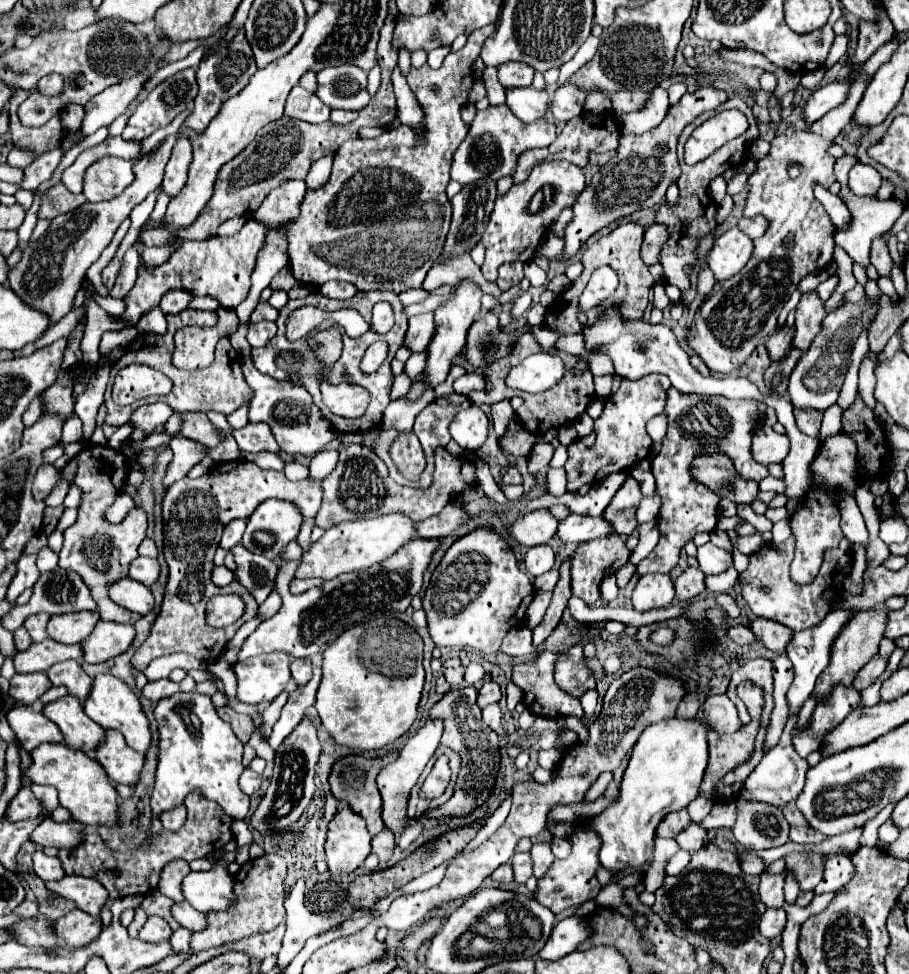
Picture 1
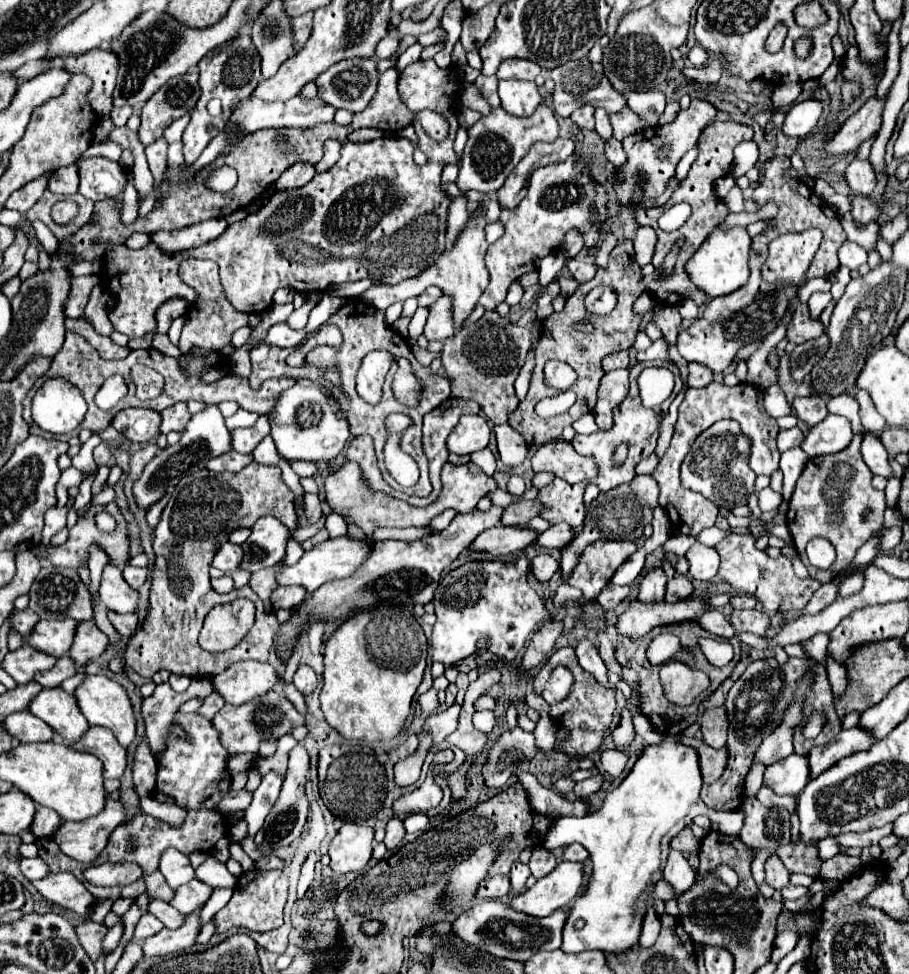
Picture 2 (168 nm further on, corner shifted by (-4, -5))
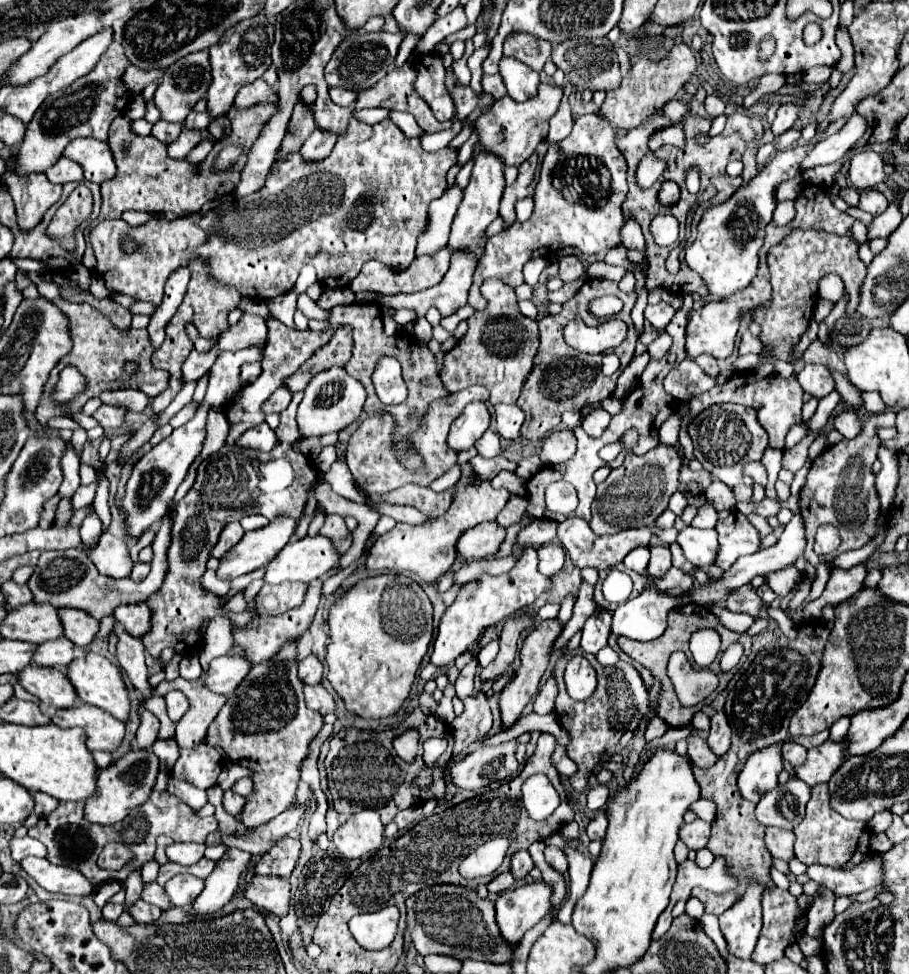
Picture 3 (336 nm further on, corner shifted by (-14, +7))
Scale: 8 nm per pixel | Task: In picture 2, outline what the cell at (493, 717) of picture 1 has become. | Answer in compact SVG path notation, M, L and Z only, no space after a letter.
M480 710L480 712L476 712L474 716L472 716L472 722L474 722L474 726L480 730L480 732L484 732L484 734L490 734L492 732L492 728L494 728L494 712L490 712L490 710Z

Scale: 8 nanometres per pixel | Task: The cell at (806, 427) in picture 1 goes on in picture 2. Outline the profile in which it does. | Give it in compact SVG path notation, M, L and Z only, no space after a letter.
M816 394L794 398L792 400L792 408L794 408L796 416L800 420L804 420L808 426L816 426L816 424L820 424L828 416L826 398L816 396Z

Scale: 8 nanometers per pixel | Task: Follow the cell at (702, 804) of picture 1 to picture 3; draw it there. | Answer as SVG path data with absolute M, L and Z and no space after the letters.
M700 798L694 804L694 808L690 808L690 810L694 810L698 814L698 818L702 818L706 822L712 822L716 818L716 804L710 802L710 800L704 800L704 798Z

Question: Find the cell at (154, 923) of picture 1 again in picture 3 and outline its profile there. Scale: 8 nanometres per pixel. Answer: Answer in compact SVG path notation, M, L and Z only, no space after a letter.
M138 900L128 912L134 916L134 920L138 924L154 924L154 922L158 922L158 918L162 914L162 910L158 910L158 906L152 906L144 900Z

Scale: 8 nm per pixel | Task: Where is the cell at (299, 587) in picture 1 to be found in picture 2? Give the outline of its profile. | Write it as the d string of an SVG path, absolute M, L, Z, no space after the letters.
M280 586L272 592L270 604L272 604L272 614L276 614L278 608L292 608L298 606L306 596L306 590L302 586Z

